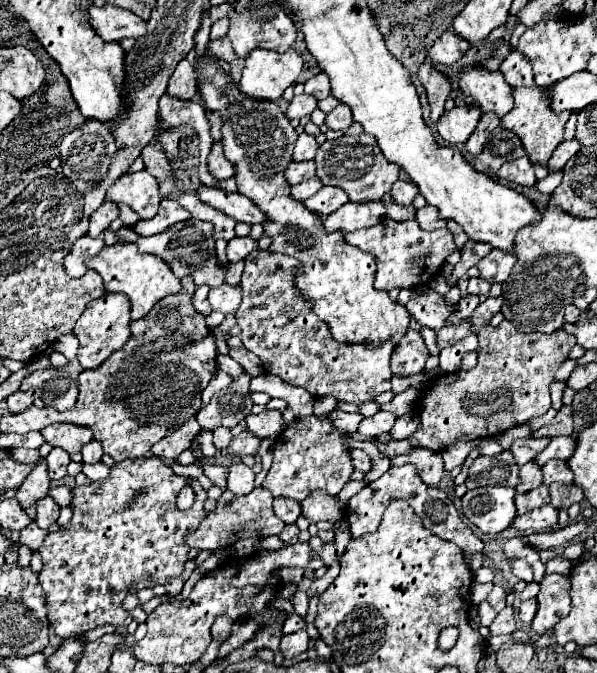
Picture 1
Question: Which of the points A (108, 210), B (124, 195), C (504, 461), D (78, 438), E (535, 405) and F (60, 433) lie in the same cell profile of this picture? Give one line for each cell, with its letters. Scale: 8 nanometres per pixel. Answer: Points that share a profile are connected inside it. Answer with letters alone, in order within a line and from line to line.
A
B
C
D F
E

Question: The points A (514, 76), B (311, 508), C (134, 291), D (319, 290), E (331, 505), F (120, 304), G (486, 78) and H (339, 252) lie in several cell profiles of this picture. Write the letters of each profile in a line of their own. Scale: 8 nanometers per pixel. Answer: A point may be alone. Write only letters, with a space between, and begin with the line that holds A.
A
B E
C
D H
F
G

